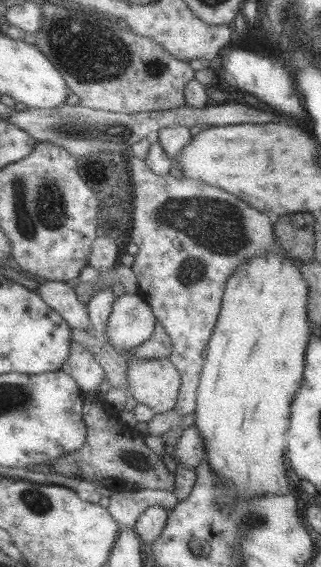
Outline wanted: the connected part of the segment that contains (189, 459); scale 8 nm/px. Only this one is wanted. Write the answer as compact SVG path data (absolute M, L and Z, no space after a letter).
M196 426L185 429L177 449L174 451L175 460L179 460L178 464L185 466L191 470L197 470L207 461L207 454L205 451L205 440L203 440L203 434L201 430Z

